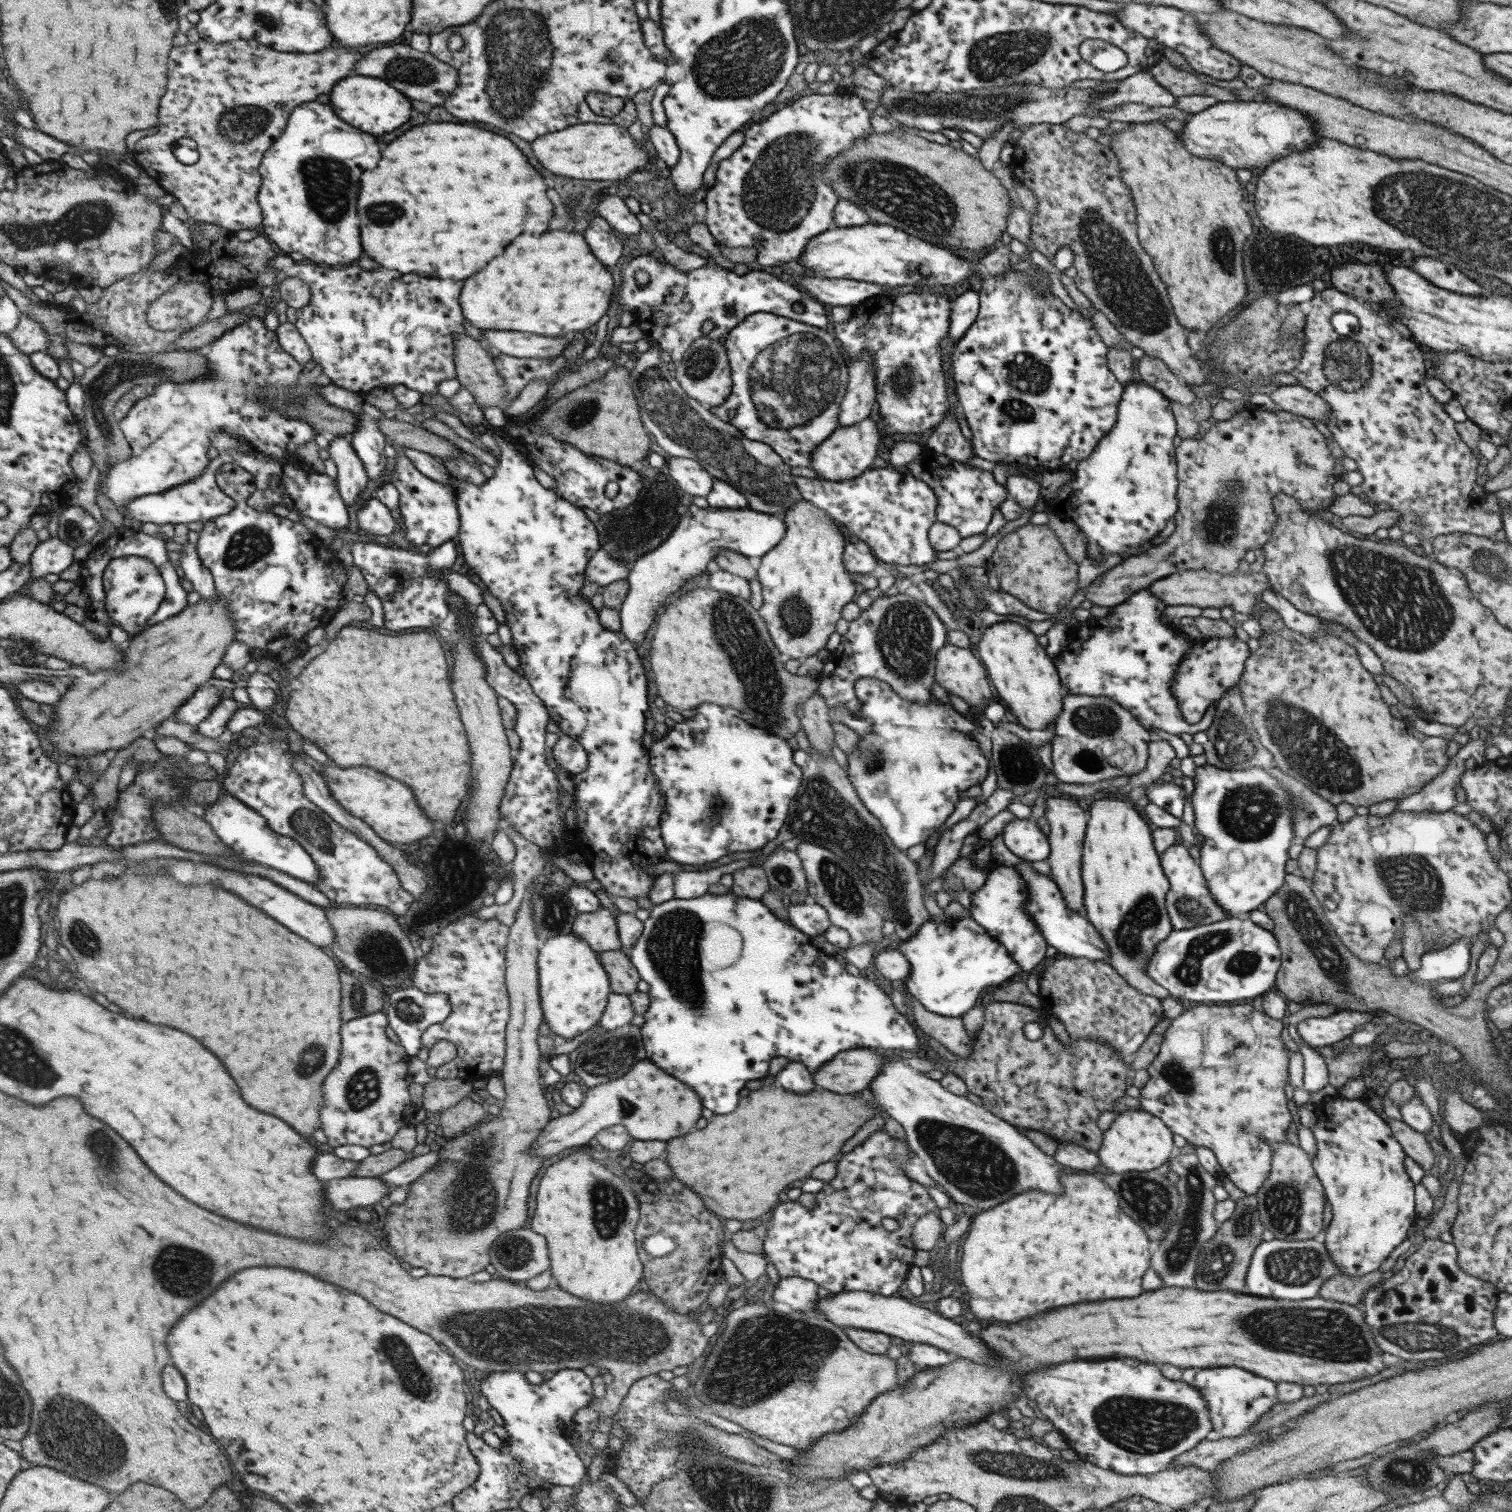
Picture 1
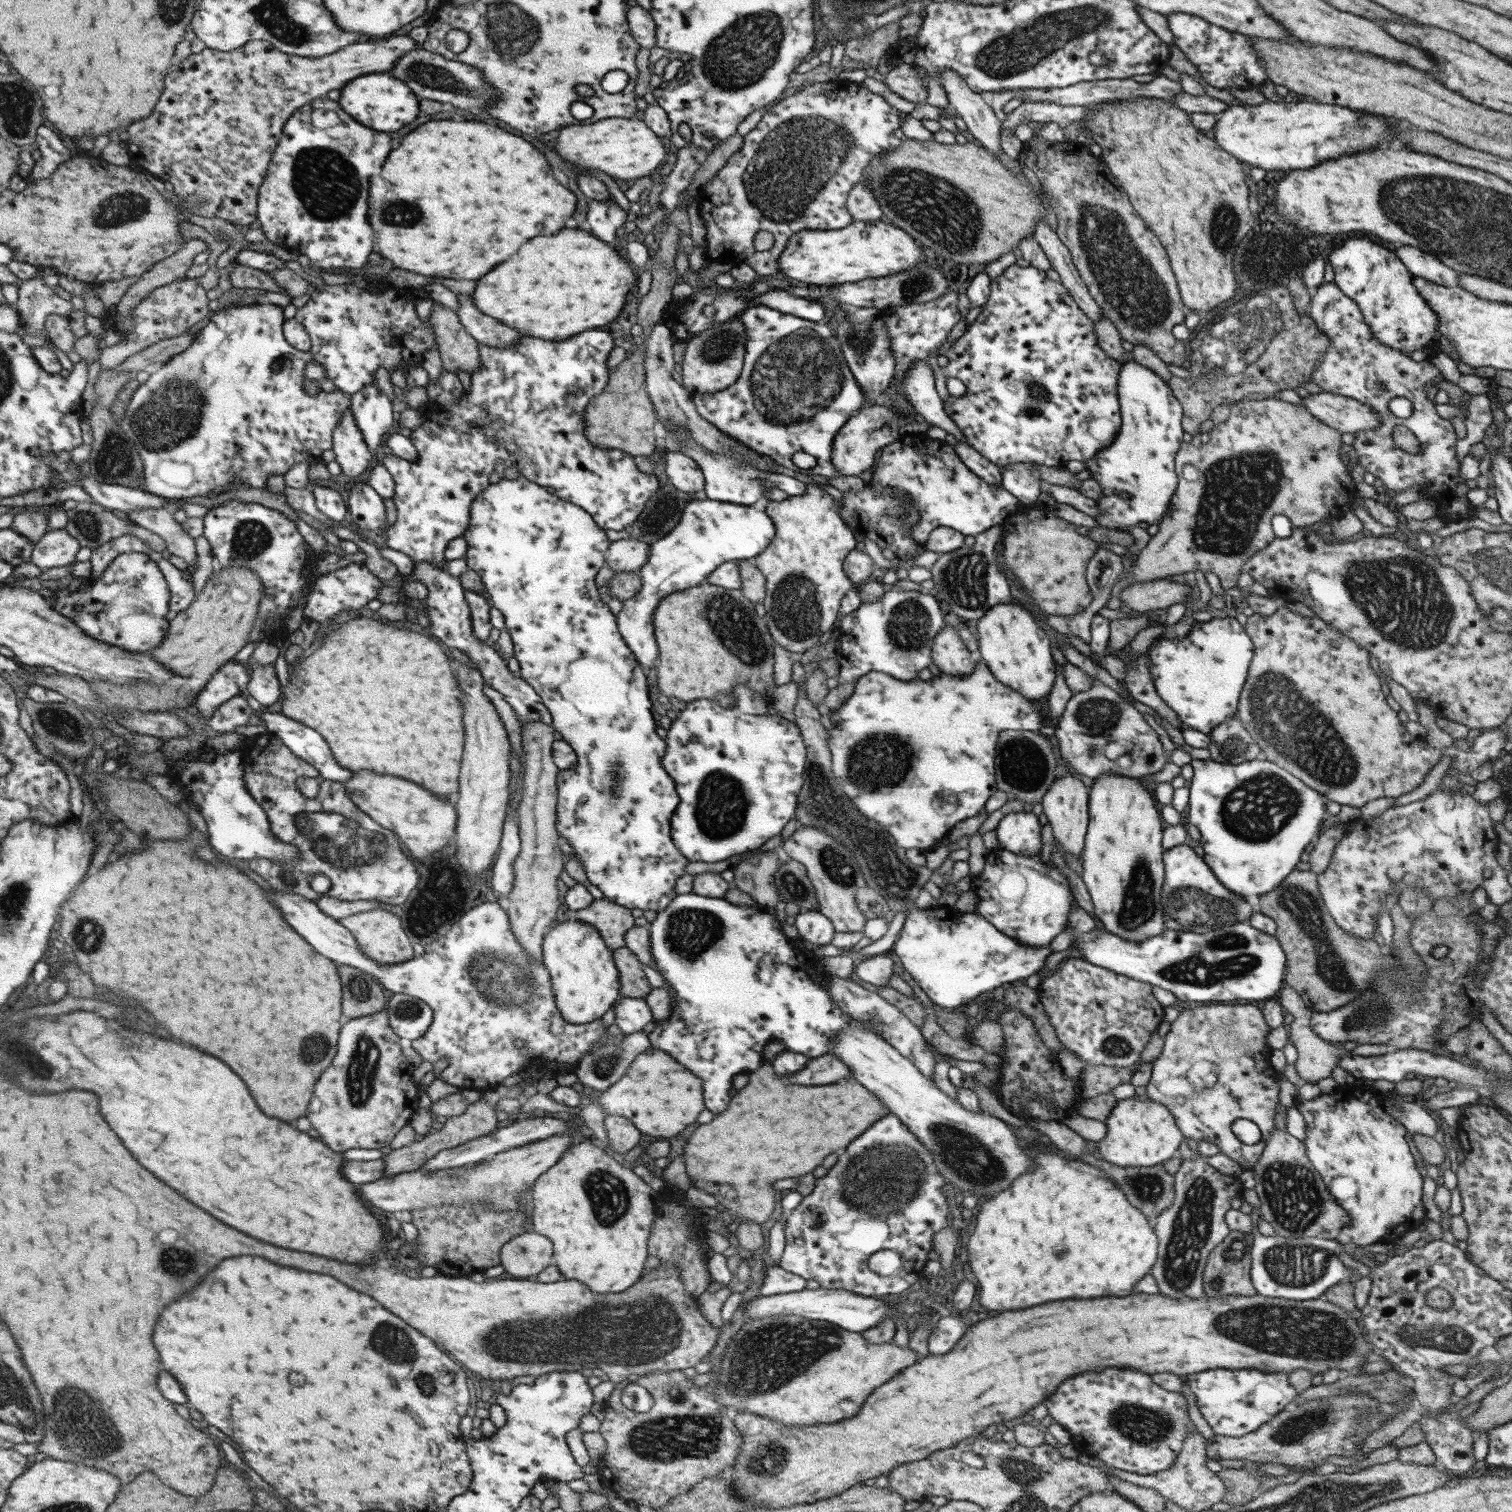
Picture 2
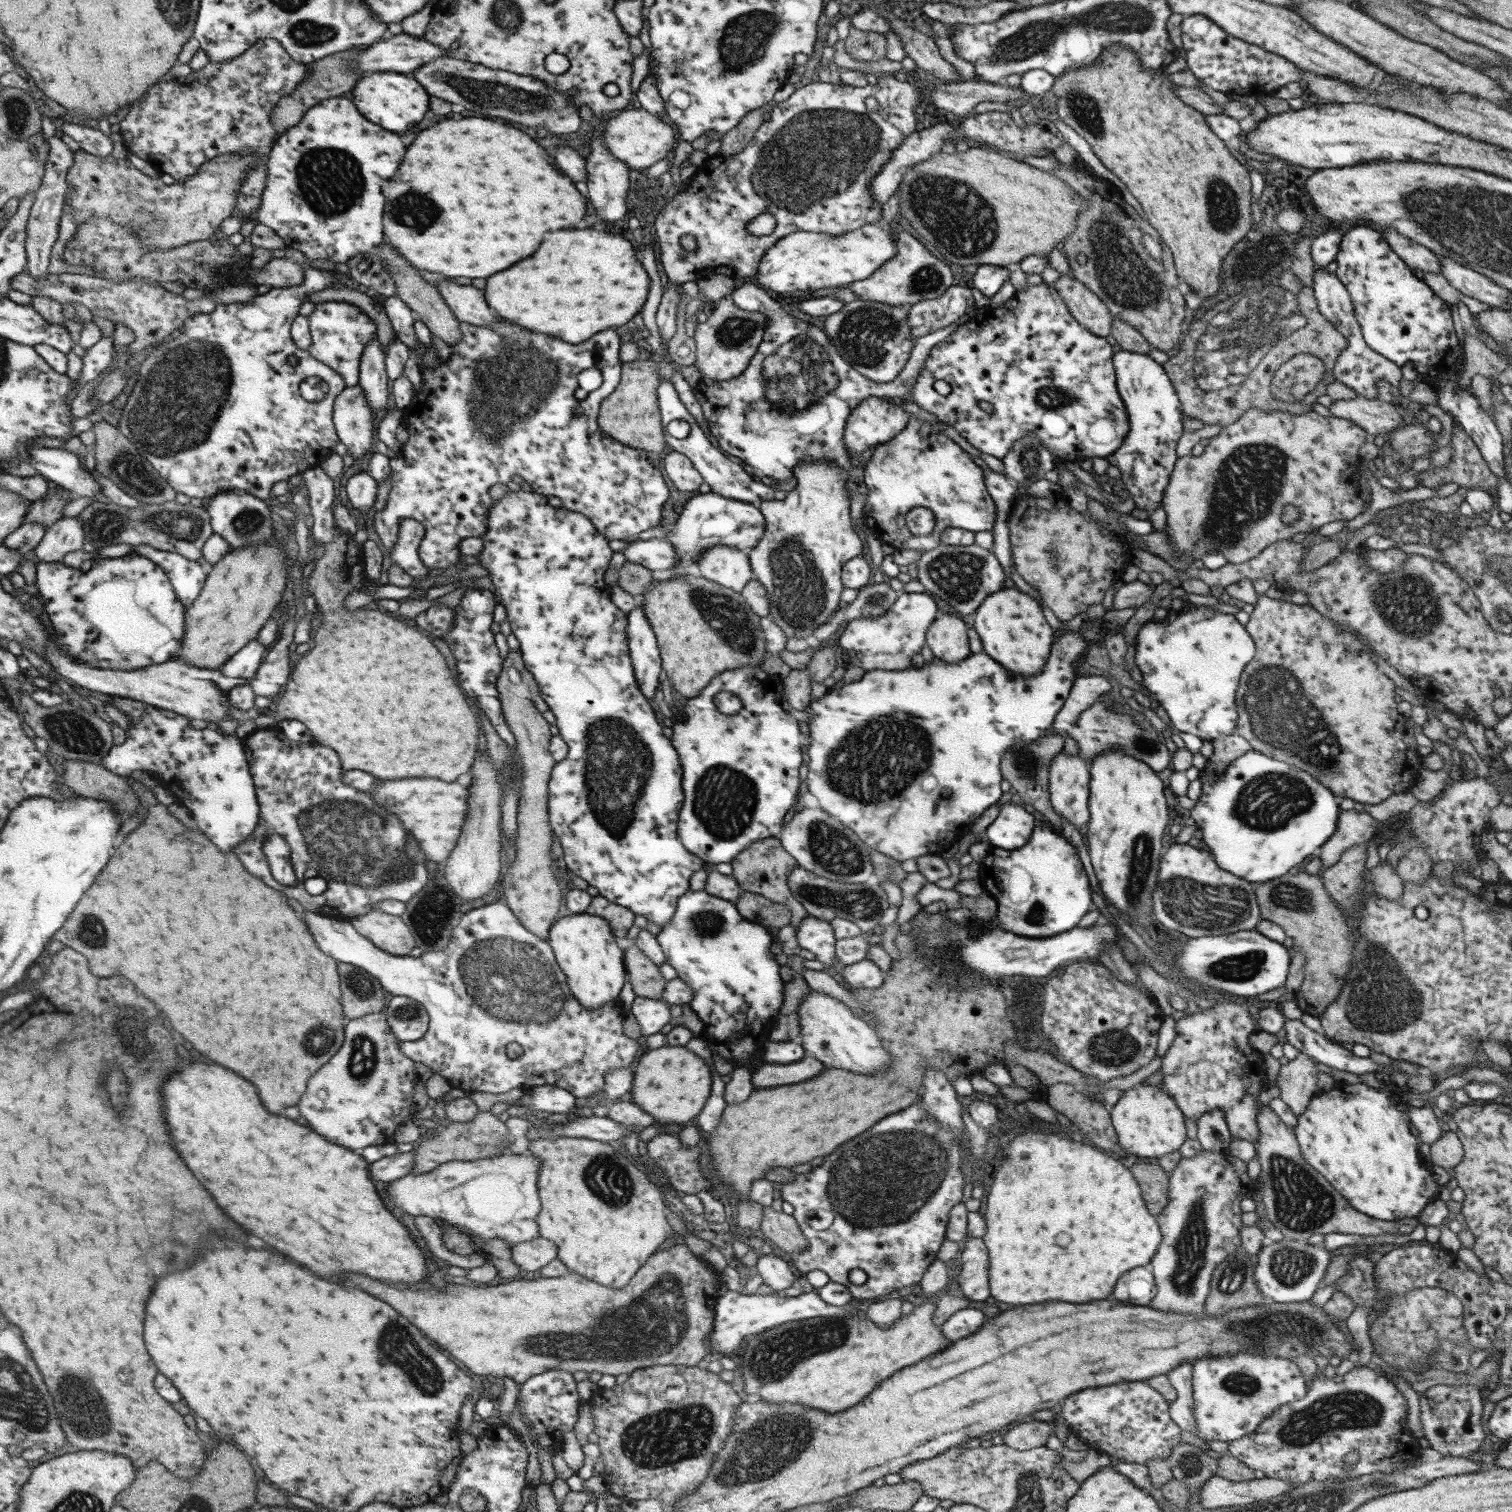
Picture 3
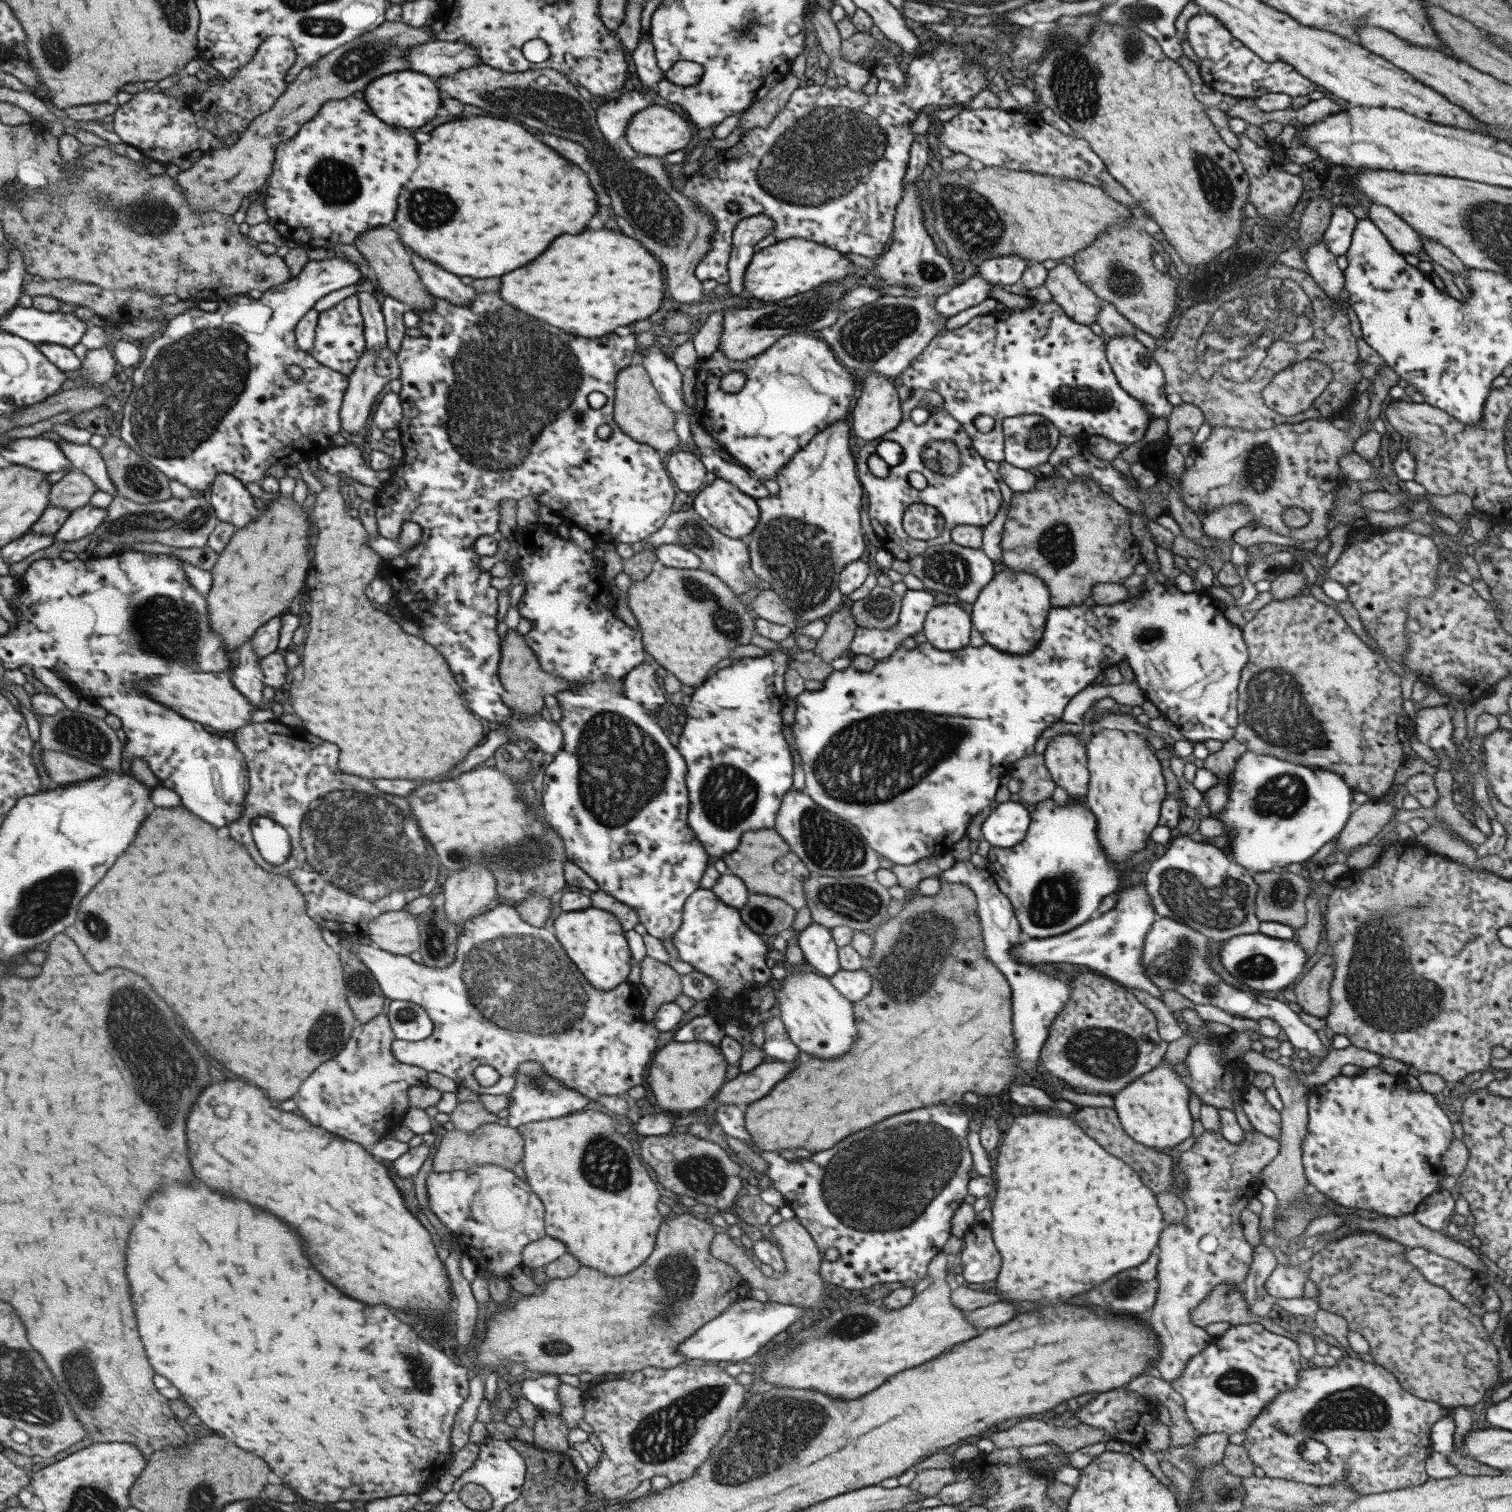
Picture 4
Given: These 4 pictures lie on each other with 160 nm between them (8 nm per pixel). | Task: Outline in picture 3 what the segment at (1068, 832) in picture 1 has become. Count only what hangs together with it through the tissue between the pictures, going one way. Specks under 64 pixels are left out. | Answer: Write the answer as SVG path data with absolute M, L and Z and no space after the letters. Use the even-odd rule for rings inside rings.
M1059 751L1052 756L1048 768L1049 802L1053 810L1083 833L1089 820L1087 764L1077 755Z

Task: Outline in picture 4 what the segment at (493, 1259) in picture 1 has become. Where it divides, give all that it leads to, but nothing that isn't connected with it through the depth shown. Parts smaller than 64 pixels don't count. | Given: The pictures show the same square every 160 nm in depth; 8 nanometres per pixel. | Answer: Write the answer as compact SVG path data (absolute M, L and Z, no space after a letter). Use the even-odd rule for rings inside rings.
M543 1235L523 1247L520 1252L522 1264L528 1270L553 1262L566 1253L566 1244L556 1238Z

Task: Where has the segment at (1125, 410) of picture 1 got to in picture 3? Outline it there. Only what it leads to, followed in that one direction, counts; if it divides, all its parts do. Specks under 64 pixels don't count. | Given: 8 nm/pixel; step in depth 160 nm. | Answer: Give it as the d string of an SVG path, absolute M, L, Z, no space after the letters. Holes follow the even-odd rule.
M1115 349L1111 362L1116 389L1130 425L1121 446L1107 456L1108 464L1119 469L1119 484L1127 489L1135 508L1151 512L1162 499L1163 489L1177 459L1175 444L1182 434L1182 408L1163 368L1148 354Z

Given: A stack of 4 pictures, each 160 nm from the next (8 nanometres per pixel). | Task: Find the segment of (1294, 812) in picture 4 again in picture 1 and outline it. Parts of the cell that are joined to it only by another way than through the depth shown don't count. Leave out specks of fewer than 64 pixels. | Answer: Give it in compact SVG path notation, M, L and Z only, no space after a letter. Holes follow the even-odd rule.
M1209 762L1194 769L1190 803L1194 818L1192 824L1200 835L1198 865L1213 900L1226 912L1226 918L1259 908L1284 883L1287 851L1296 840L1292 825L1292 798L1278 783L1276 773L1269 774L1264 765L1231 770L1214 767Z

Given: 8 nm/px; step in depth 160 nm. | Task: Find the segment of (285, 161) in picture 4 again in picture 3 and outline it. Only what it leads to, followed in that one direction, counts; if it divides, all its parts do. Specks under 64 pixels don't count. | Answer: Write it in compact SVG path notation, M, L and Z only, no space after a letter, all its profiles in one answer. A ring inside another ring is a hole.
M341 96L324 99L274 144L262 203L254 216L257 224L275 230L288 246L312 260L345 263L357 254L369 254L383 240L382 188L399 168L403 154L405 146L399 136L366 120L351 100Z

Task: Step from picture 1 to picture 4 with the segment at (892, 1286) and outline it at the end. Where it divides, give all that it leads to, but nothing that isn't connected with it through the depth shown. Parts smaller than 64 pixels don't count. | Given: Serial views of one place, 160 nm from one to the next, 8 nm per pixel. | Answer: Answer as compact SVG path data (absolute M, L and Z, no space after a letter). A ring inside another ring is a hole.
M927 1106L927 1108L911 1110L909 1114L903 1112L899 1116L891 1116L887 1120L881 1120L879 1124L873 1124L869 1128L863 1128L861 1132L855 1132L855 1134L839 1140L829 1150L813 1152L813 1156L807 1158L807 1160L797 1158L797 1160L787 1162L773 1152L761 1152L761 1150L755 1150L755 1152L766 1162L765 1179L773 1181L772 1187L783 1197L785 1204L793 1210L795 1220L810 1234L813 1242L817 1245L822 1255L818 1271L824 1282L830 1286L839 1287L847 1291L848 1294L852 1290L861 1290L861 1288L867 1288L867 1286L873 1286L873 1284L895 1286L904 1280L919 1281L923 1278L929 1260L942 1250L943 1245L951 1235L951 1216L967 1196L967 1184L970 1179L968 1174L969 1170L972 1169L971 1157L967 1152L967 1146L965 1146L965 1128L961 1128L961 1124L957 1124L955 1110L943 1108L943 1106ZM827 1248L838 1250L839 1258L835 1261L827 1261L823 1255Z

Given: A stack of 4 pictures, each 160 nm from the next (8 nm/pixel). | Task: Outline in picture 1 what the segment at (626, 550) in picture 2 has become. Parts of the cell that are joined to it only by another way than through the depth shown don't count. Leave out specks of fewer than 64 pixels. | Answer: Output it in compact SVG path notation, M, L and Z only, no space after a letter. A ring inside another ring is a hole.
M599 549L590 558L583 571L583 582L593 582L605 587L620 579L626 579L630 570L629 563L610 556L604 549Z

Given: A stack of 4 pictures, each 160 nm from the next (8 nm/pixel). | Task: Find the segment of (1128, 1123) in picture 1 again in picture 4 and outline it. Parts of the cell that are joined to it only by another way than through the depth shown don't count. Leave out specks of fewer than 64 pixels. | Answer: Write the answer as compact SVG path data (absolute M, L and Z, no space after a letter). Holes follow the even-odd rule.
M1160 1061L1152 1070L1113 1094L1112 1107L1127 1136L1143 1146L1162 1149L1171 1148L1191 1135L1192 1120L1187 1108L1189 1099L1184 1079L1175 1074L1171 1064Z

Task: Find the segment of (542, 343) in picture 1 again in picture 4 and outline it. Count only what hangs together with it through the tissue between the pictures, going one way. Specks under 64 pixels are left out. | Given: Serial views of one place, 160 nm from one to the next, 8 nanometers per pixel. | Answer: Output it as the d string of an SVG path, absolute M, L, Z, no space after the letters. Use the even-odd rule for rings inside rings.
M409 248L407 251L410 253L411 266L420 278L421 284L432 296L459 306L468 305L474 299L477 293L472 287L461 284L461 280L457 276L443 272L443 268L435 266L433 262L425 260Z

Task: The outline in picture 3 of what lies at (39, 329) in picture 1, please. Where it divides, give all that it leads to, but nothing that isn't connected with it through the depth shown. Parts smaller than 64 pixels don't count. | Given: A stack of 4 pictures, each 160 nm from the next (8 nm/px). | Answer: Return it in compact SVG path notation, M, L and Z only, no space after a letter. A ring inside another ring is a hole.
M53 136L49 138L49 143L50 152L46 166L46 176L44 176L42 186L36 192L36 199L28 223L28 239L26 242L28 271L35 280L48 275L49 264L51 264L51 250L53 250L55 242L59 240L59 224L61 224L61 216L63 216L63 210L65 210L63 206L65 206L67 189L69 188L68 174L75 165L75 153L61 138Z

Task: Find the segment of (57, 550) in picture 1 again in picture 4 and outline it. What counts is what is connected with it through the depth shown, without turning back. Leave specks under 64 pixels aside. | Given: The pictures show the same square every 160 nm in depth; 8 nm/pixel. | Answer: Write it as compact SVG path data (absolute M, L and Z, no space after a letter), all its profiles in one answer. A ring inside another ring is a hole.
M90 503L83 508L74 510L70 519L55 534L56 541L71 542L71 540L81 540L89 534L94 534L107 517L107 508L96 508Z

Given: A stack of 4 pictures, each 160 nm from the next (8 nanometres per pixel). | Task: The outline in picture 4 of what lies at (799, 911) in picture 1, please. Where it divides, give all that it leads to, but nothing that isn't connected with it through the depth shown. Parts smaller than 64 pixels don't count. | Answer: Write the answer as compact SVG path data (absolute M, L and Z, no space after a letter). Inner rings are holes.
M811 923L799 931L796 943L804 961L816 972L830 977L840 969L838 947L833 942L830 929Z

